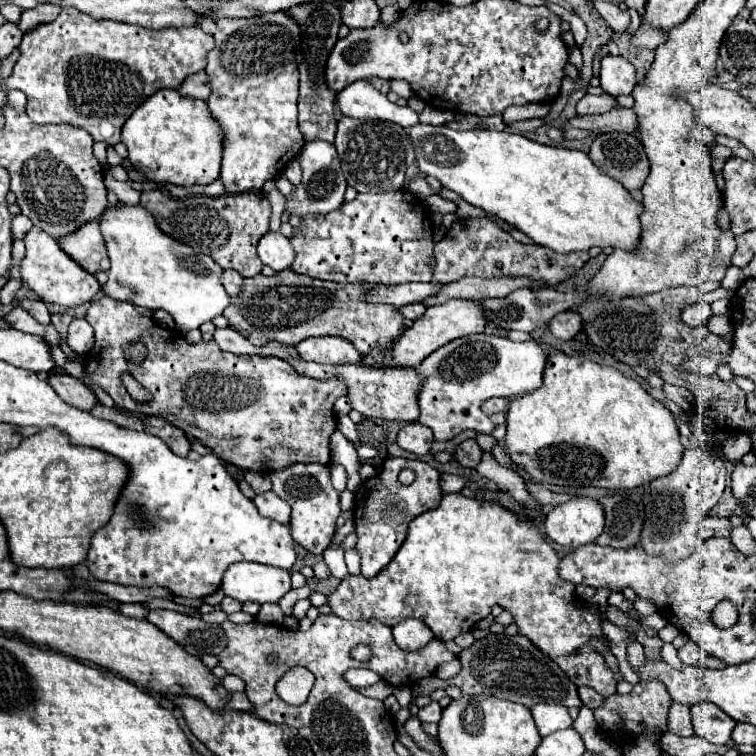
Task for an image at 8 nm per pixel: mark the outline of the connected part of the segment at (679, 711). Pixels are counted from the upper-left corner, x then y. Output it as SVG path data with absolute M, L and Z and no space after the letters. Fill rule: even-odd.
M672 703L670 715L668 715L668 731L674 735L680 735L680 737L692 737L694 725L692 725L690 709L686 709L684 705Z

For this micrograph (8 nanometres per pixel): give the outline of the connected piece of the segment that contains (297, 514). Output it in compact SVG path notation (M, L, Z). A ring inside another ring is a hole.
M296 463L272 471L270 479L272 479L272 491L292 507L292 519L290 519L292 539L310 553L324 553L324 549L332 541L336 519L342 511L340 493L330 483L330 467L320 463Z

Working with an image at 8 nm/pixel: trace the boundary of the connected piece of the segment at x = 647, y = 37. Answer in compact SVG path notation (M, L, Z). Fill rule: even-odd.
M640 25L640 29L632 35L632 43L636 47L648 47L648 49L656 49L662 41L666 39L666 33L654 33L654 29L646 29L646 25Z

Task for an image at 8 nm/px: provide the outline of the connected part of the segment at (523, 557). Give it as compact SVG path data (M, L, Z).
M452 493L444 495L436 509L430 509L410 521L400 551L390 565L378 573L378 577L364 579L360 575L350 575L328 597L328 605L342 619L376 619L388 627L394 627L398 621L408 617L416 617L432 629L436 639L442 641L452 641L456 635L470 631L474 623L490 615L492 605L502 605L514 615L518 633L534 641L534 645L538 645L544 653L550 653L570 681L578 687L588 685L606 697L616 691L620 673L612 673L602 655L588 645L590 637L602 635L600 619L588 611L588 605L580 597L574 595L574 585L558 577L558 561L556 551L546 543L534 523L518 521L516 515L498 503L484 503L482 507L476 499L468 499L462 493Z

